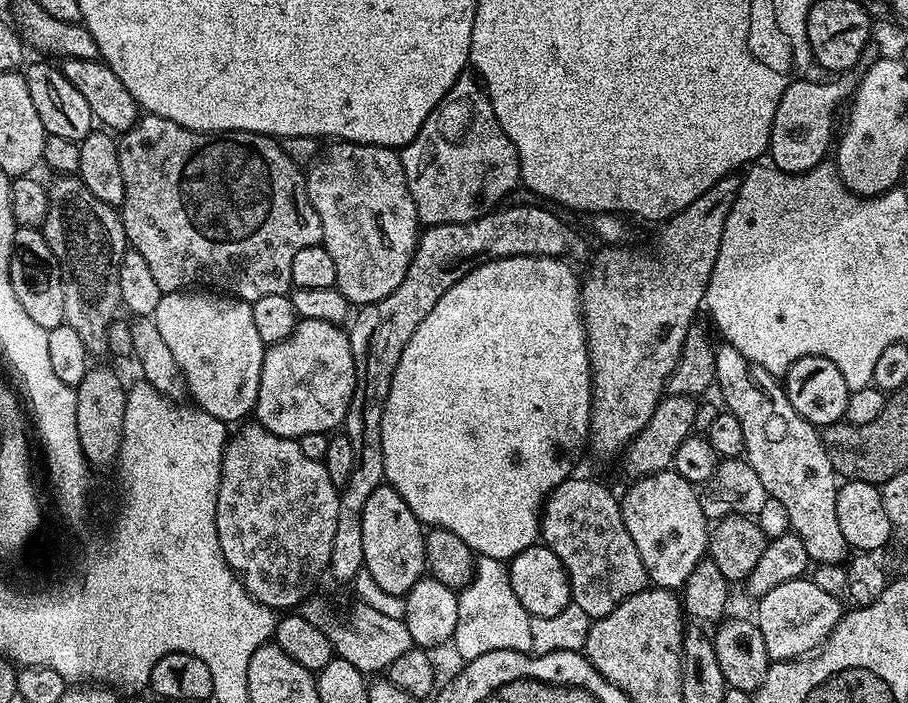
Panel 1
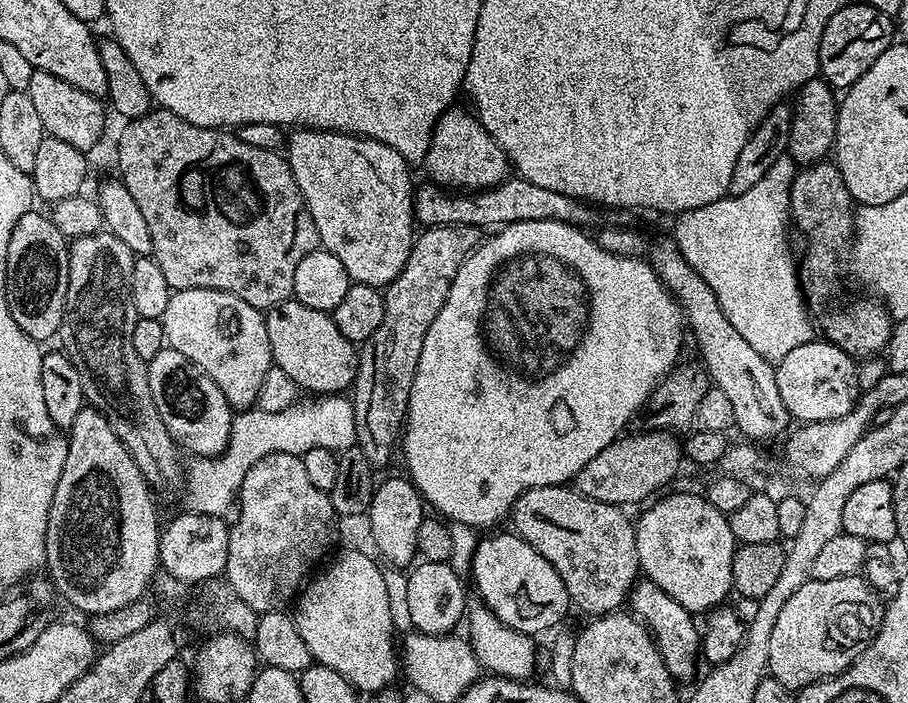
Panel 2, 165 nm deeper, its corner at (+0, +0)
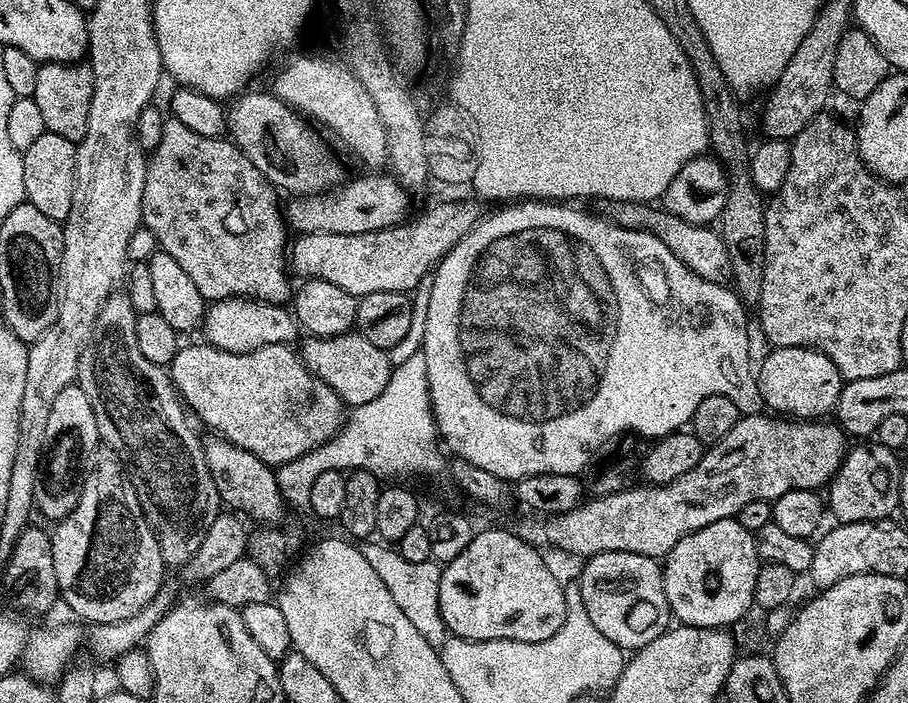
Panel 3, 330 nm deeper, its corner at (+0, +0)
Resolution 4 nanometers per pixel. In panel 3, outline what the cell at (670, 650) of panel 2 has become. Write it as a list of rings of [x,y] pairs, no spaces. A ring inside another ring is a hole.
[[[599,552],[597,556],[587,557],[583,564],[584,569],[581,570],[578,581],[582,602],[590,614],[590,622],[594,622],[594,626],[598,626],[598,630],[601,634],[606,634],[610,642],[622,650],[637,650],[669,629],[673,614],[666,598],[661,565],[653,557],[633,552]]]

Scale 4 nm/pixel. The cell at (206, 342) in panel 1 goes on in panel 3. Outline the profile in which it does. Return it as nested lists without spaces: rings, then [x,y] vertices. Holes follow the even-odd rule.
[[[251,298],[217,300],[207,305],[202,325],[203,339],[215,348],[227,352],[252,352],[271,344],[293,343],[298,325],[296,317],[287,307],[278,304],[265,304]]]

